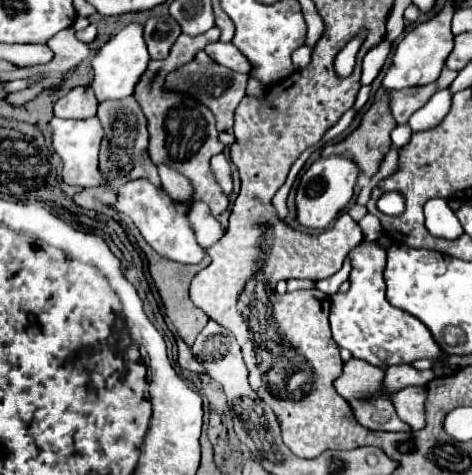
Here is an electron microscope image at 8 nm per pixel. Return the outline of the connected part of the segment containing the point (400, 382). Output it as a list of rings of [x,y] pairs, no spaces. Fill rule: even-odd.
[[[400,364],[400,366],[388,366],[384,388],[398,390],[402,386],[424,386],[430,380],[434,380],[432,370],[416,370],[412,364]]]

